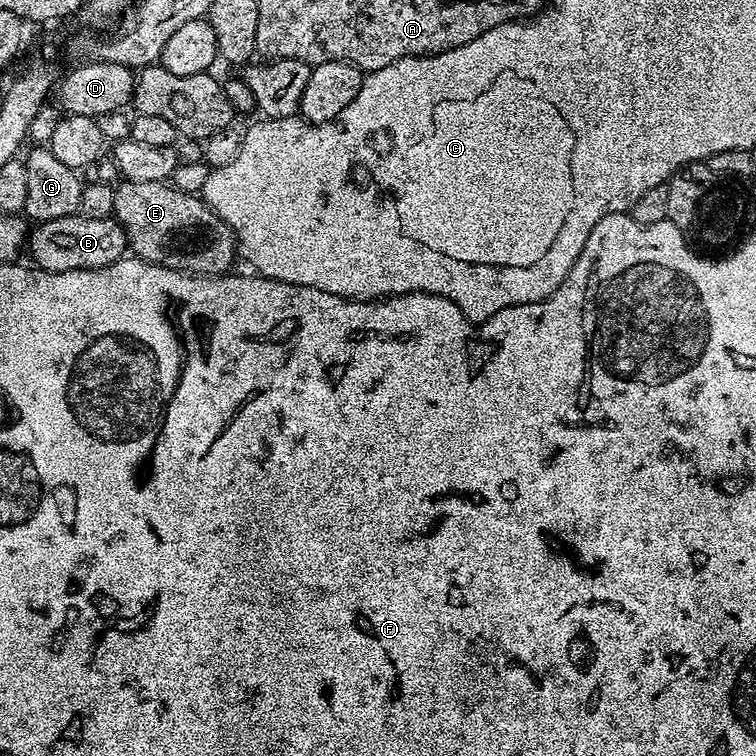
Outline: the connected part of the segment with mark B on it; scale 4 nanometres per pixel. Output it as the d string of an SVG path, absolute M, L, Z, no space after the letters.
M77 214L45 220L31 229L26 241L27 255L32 255L31 263L47 272L105 268L121 259L127 248L128 239L124 236L124 227L112 216L86 218Z

